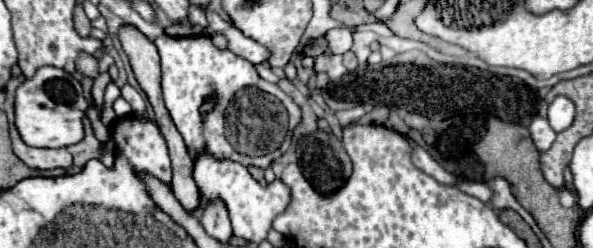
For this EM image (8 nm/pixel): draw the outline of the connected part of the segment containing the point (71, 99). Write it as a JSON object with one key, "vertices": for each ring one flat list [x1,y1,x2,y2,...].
{"vertices":[[42,66,32,78,26,78,16,90,16,130,28,146,62,148,84,138,84,116,88,102,82,94,82,84,62,68]]}

